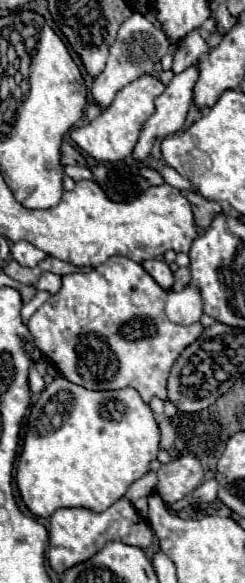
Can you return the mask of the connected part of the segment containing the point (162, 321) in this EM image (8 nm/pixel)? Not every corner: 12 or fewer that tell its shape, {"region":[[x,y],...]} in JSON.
{"region":[[112,256],[28,322],[60,376],[166,400],[202,324]]}

